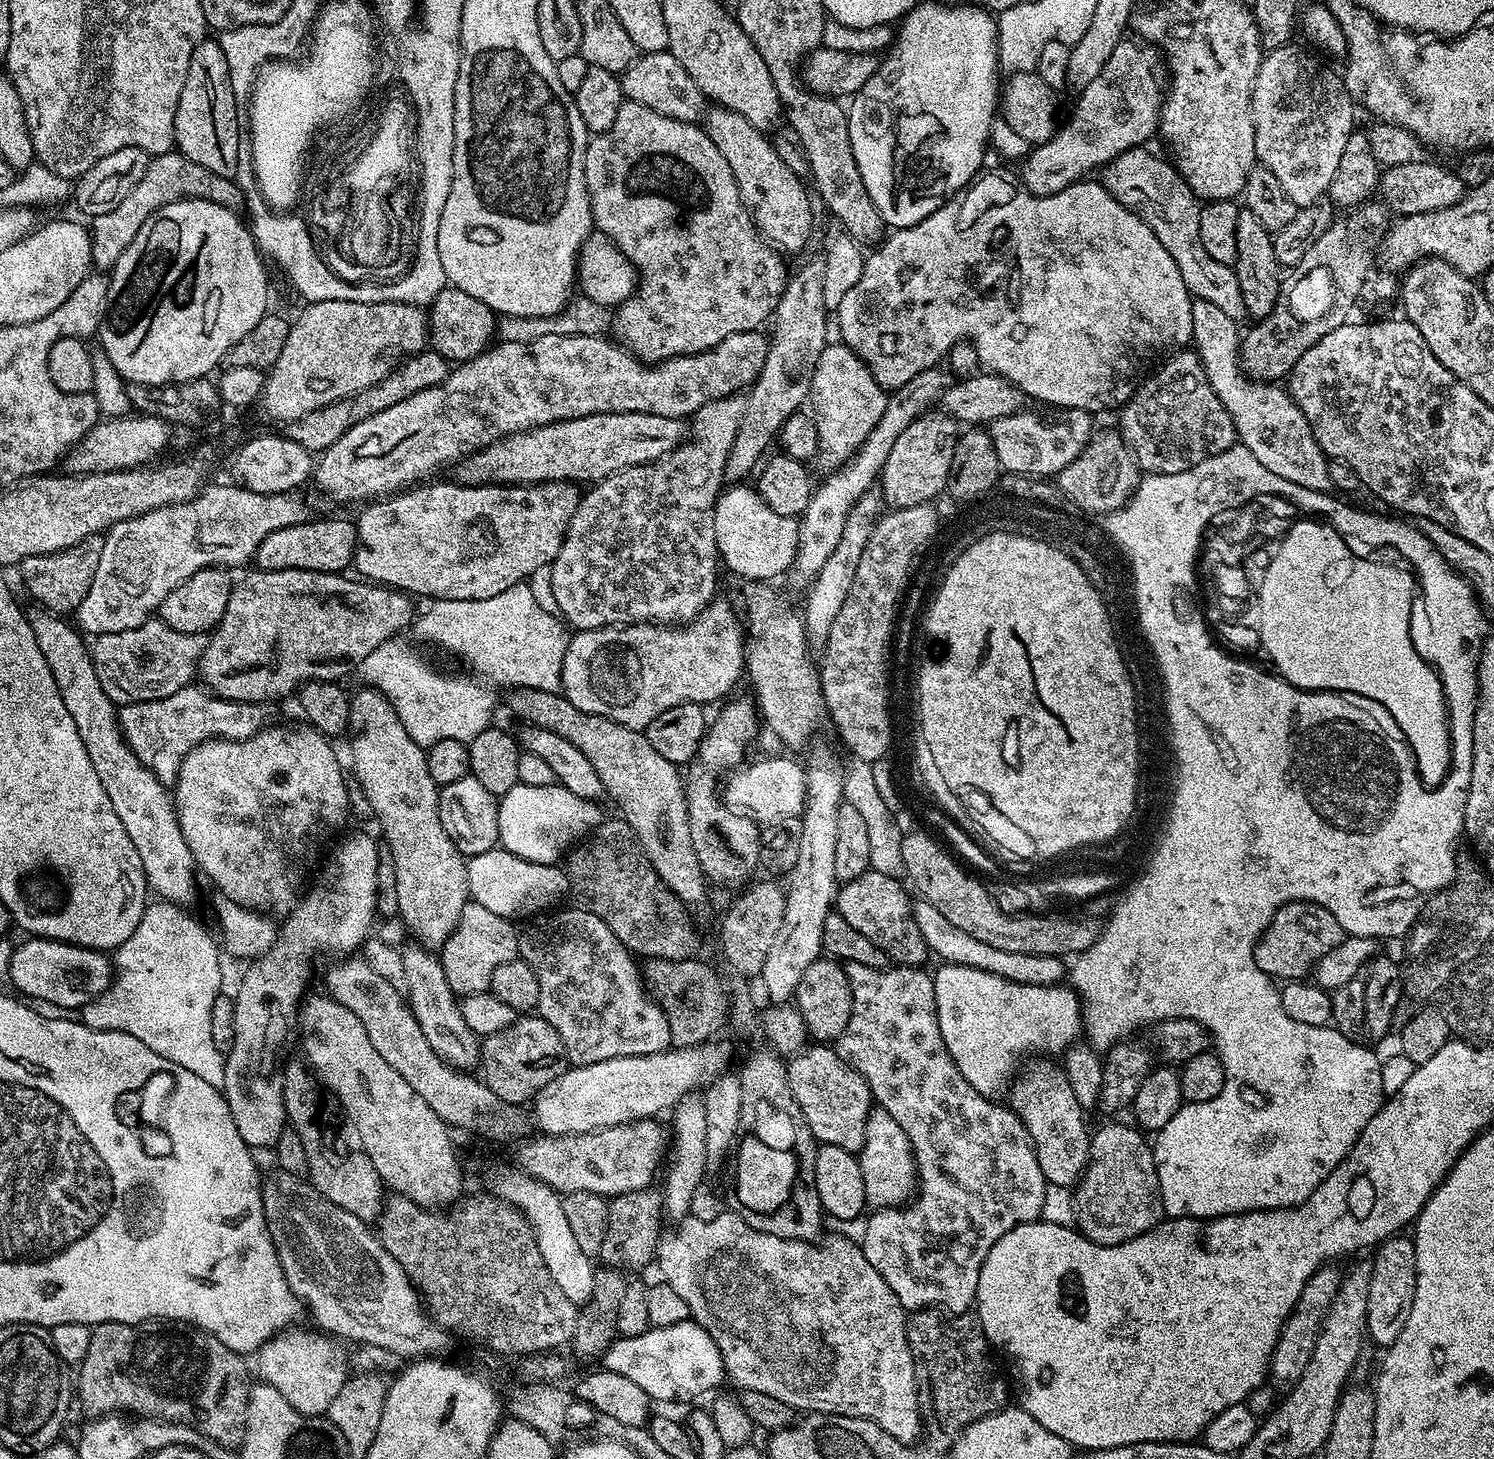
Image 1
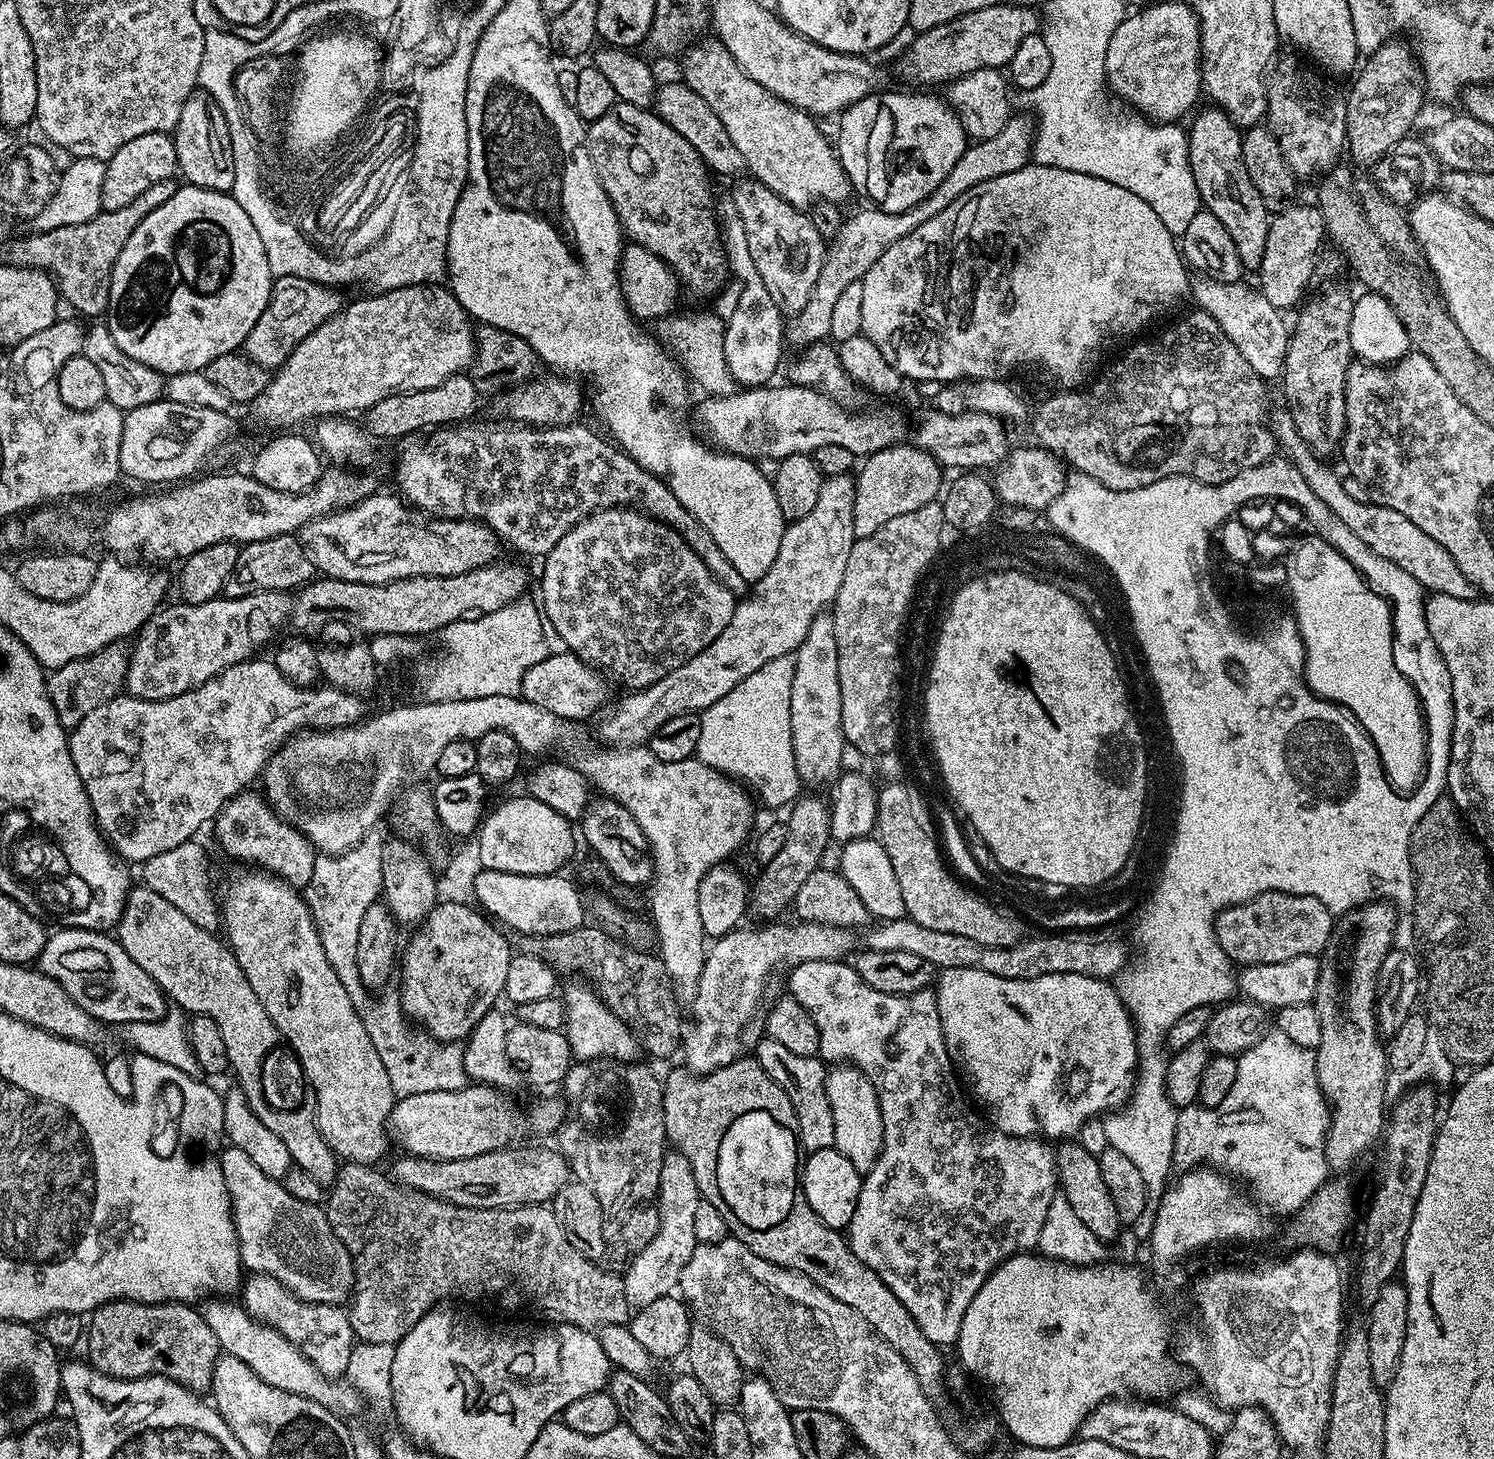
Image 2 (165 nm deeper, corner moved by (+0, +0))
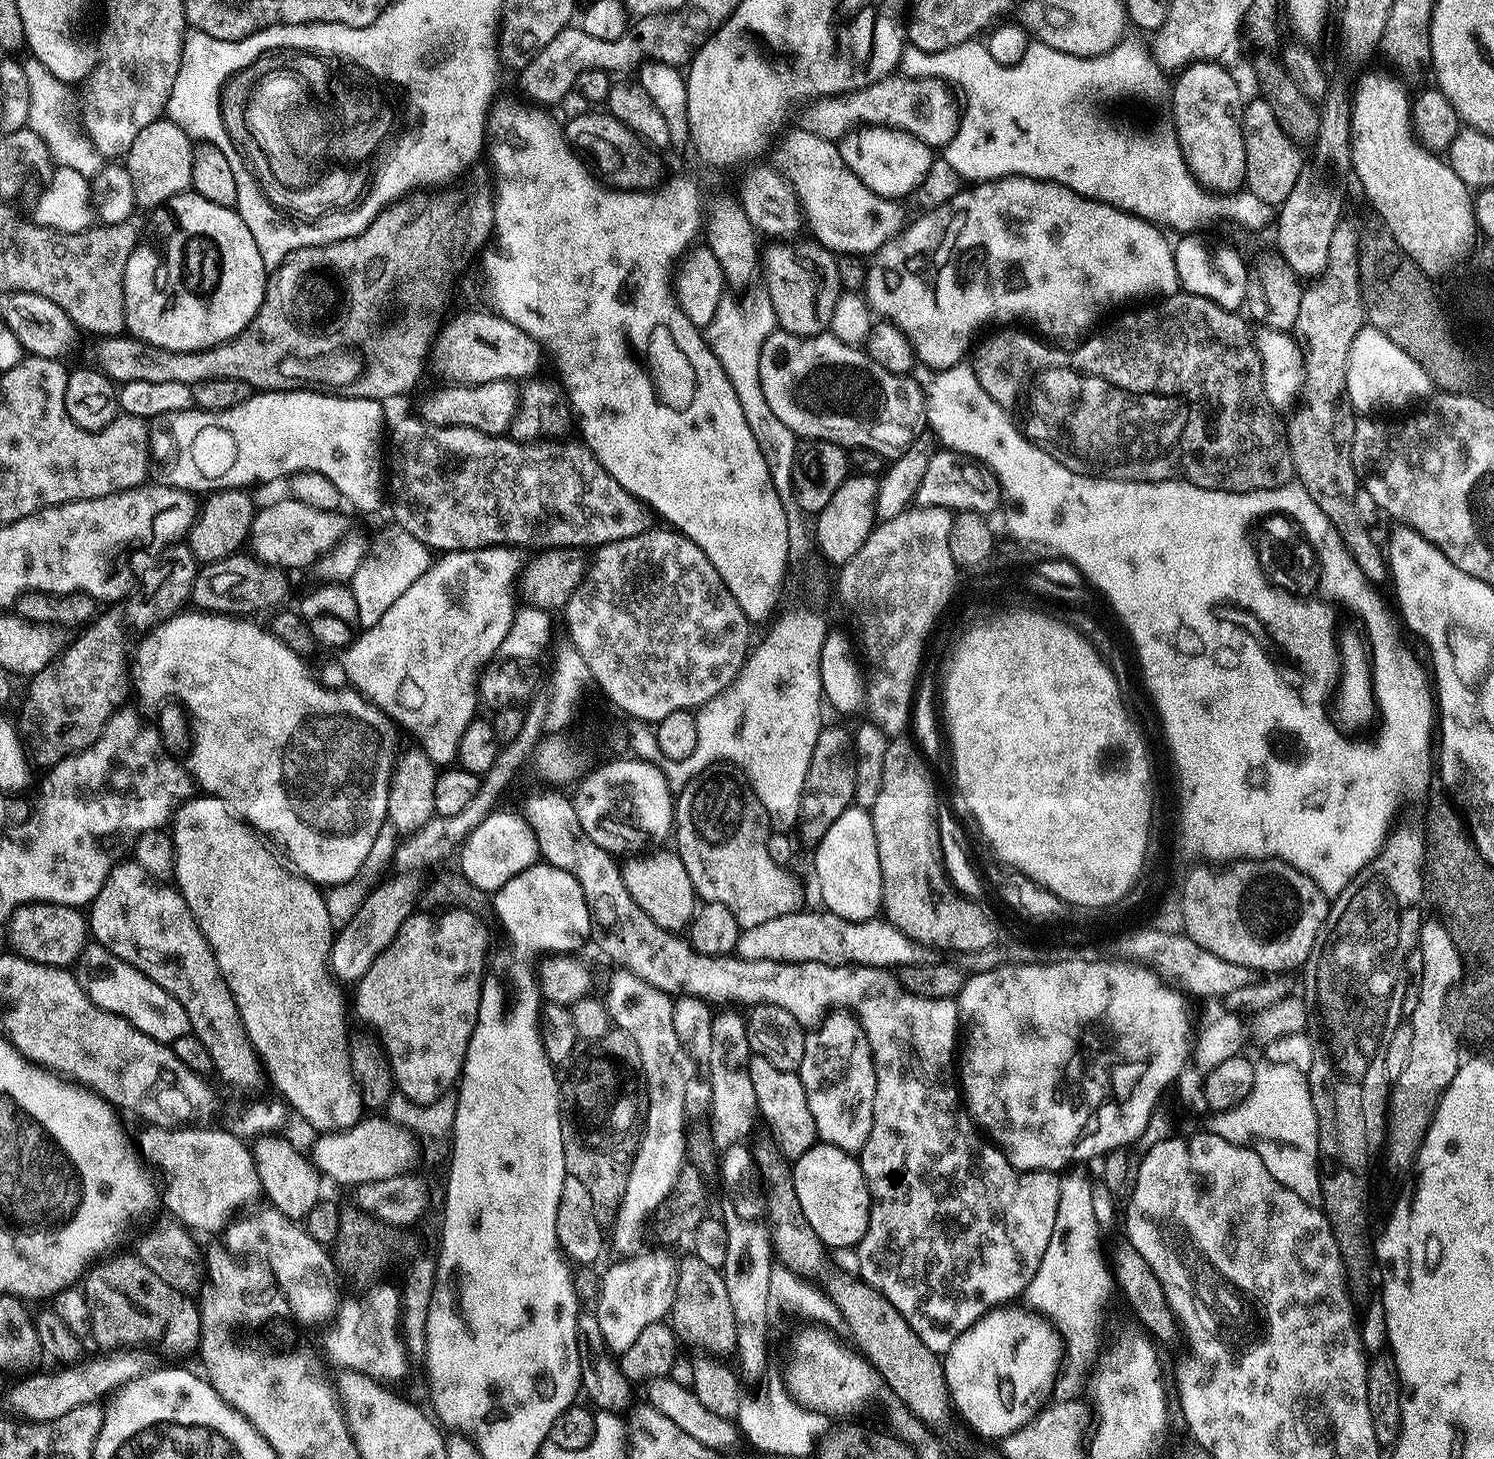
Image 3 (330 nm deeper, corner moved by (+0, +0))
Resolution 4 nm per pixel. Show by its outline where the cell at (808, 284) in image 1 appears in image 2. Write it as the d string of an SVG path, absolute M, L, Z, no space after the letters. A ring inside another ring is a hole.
M1013 114L1008 117L1006 126L1002 126L1002 130L994 134L994 138L969 143L968 149L962 154L962 158L958 158L954 170L950 170L950 174L946 174L946 178L942 180L938 190L934 190L934 194L930 194L925 200L918 202L918 206L905 212L883 212L881 208L865 206L866 208L861 212L854 213L837 230L836 237L827 245L822 270L818 274L818 282L814 282L814 290L810 290L810 298L807 299L806 306L802 306L802 310L798 310L796 316L787 317L787 343L803 346L827 341L831 334L830 318L834 305L841 297L842 292L846 290L846 286L863 280L870 270L870 266L874 266L874 262L878 262L878 258L882 258L884 251L893 242L918 230L918 226L922 226L922 222L930 222L930 218L934 218L934 214L942 214L942 210L946 210L946 206L950 206L950 202L954 202L954 198L962 198L962 194L966 194L966 190L974 190L974 186L978 186L990 178L998 178L998 174L1010 174L1014 170L1026 167L1030 163L1032 137L1035 134L1036 126L1031 115Z

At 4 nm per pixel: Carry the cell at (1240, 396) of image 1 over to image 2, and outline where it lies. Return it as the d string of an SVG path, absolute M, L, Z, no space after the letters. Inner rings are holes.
M1280 410L1280 413L1273 415L1270 420L1272 433L1276 436L1276 443L1281 449L1286 451L1287 459L1291 460L1292 465L1310 482L1310 490L1318 494L1322 502L1326 502L1328 507L1338 516L1339 521L1347 527L1351 533L1356 534L1366 546L1380 555L1382 558L1394 562L1406 574L1410 574L1420 583L1421 588L1432 594L1449 596L1450 598L1462 598L1463 600L1473 599L1474 585L1471 580L1467 580L1458 570L1458 562L1450 558L1450 554L1434 538L1418 530L1410 518L1398 514L1398 510L1390 510L1381 504L1371 502L1363 504L1354 502L1350 494L1346 494L1346 486L1342 482L1341 473L1331 472L1328 468L1323 468L1321 461L1312 455L1312 451L1302 442L1298 430L1294 426L1292 416L1287 410Z

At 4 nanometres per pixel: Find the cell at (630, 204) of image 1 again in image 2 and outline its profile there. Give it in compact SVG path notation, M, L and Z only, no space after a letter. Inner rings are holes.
M617 102L610 110L606 110L606 114L602 114L602 118L593 120L587 125L586 143L588 146L588 156L592 159L596 177L600 179L601 186L606 190L606 194L614 206L616 217L620 220L623 235L631 243L646 246L646 250L658 254L658 258L666 261L669 268L676 273L676 278L680 281L685 293L693 292L696 296L712 296L727 280L730 280L728 259L724 253L724 245L722 243L722 224L718 219L718 212L714 207L714 200L712 204L713 177L710 175L708 165L705 164L704 159L698 154L698 150L694 150L694 146L690 146L690 142L686 142L686 138L682 138L682 134L678 134L678 130L671 128L662 117L656 115L655 111L639 108L633 104Z

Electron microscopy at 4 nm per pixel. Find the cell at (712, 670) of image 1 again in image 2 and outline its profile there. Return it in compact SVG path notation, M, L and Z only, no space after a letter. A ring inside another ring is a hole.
M567 651L549 655L538 662L538 666L530 666L530 670L526 670L522 678L520 696L532 704L550 710L550 714L558 714L558 718L584 722L587 716L594 715L596 711L599 713L609 703L607 683L609 681L603 671L584 663L573 652Z

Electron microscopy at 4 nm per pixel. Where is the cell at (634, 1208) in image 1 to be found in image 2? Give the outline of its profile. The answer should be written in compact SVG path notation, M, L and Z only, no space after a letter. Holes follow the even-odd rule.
M582 1060L573 1063L572 1069L562 1081L567 1112L566 1119L554 1136L560 1143L558 1151L567 1162L569 1173L578 1178L579 1183L594 1190L598 1202L608 1214L627 1214L640 1205L647 1205L660 1190L660 1175L666 1149L669 1147L664 1121L664 1090L662 1080L640 1063Z

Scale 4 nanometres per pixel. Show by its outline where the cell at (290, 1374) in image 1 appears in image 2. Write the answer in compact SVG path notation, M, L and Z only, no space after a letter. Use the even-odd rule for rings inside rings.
M249 1275L240 1291L242 1306L263 1324L270 1325L288 1341L299 1345L304 1356L324 1376L343 1377L349 1366L356 1339L347 1311L334 1304L310 1304L293 1295L277 1279L269 1275Z

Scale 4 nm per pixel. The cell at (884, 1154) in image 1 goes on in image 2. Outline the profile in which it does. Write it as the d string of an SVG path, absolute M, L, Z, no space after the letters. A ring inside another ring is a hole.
M847 1062L837 1063L828 1068L826 1098L834 1118L834 1146L843 1156L850 1158L850 1162L854 1162L858 1171L867 1174L874 1162L878 1162L884 1145L882 1110L870 1078Z

